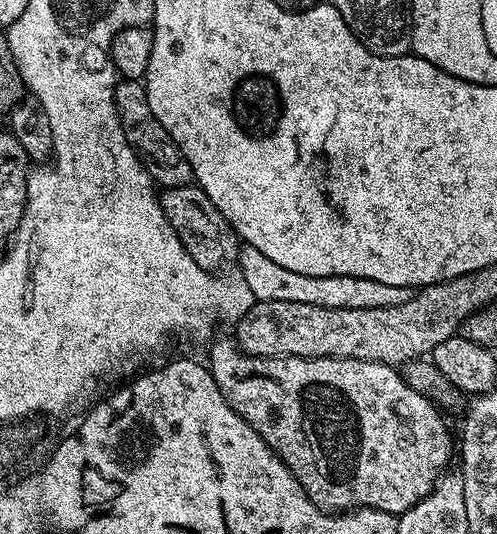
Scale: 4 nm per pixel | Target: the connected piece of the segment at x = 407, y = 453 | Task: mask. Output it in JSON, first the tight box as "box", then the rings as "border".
{"box":[207,339,455,515],"border":[[[229,339],[217,341],[210,347],[207,368],[213,374],[225,402],[268,443],[271,451],[277,454],[277,458],[295,475],[305,494],[323,513],[338,514],[355,509],[378,509],[394,515],[403,514],[430,493],[437,478],[446,472],[445,464],[448,463],[449,456],[452,453],[454,456],[455,441],[454,438],[453,441],[449,438],[449,429],[445,426],[444,419],[437,414],[438,406],[419,391],[412,389],[394,366],[346,357],[252,357],[241,351],[236,340]]]}

